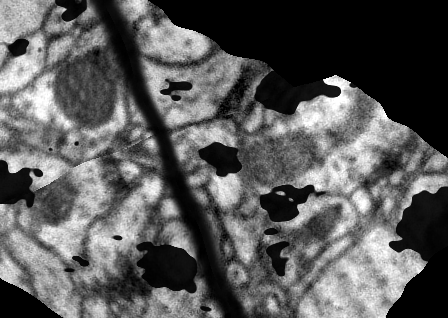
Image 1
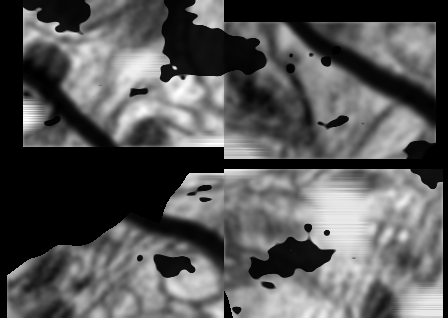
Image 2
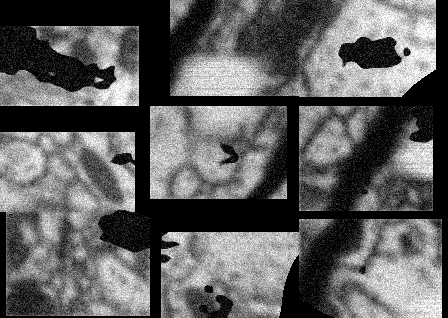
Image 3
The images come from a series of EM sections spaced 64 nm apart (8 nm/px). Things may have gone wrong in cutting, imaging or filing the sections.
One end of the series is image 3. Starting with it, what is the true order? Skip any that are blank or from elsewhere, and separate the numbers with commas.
3, 2, 1

